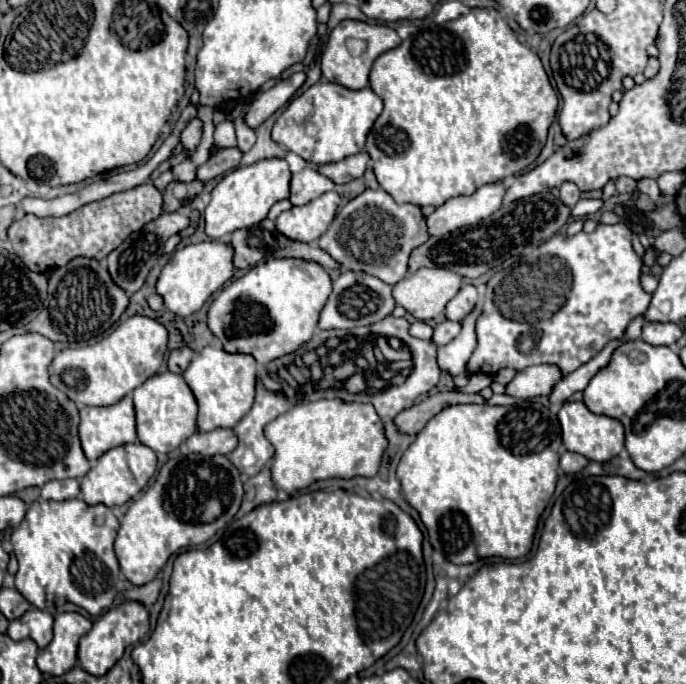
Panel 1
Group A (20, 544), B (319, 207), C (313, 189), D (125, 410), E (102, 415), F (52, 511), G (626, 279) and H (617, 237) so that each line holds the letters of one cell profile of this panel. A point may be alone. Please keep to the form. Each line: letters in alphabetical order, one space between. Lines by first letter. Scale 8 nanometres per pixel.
A F
B
C
D E
G H

